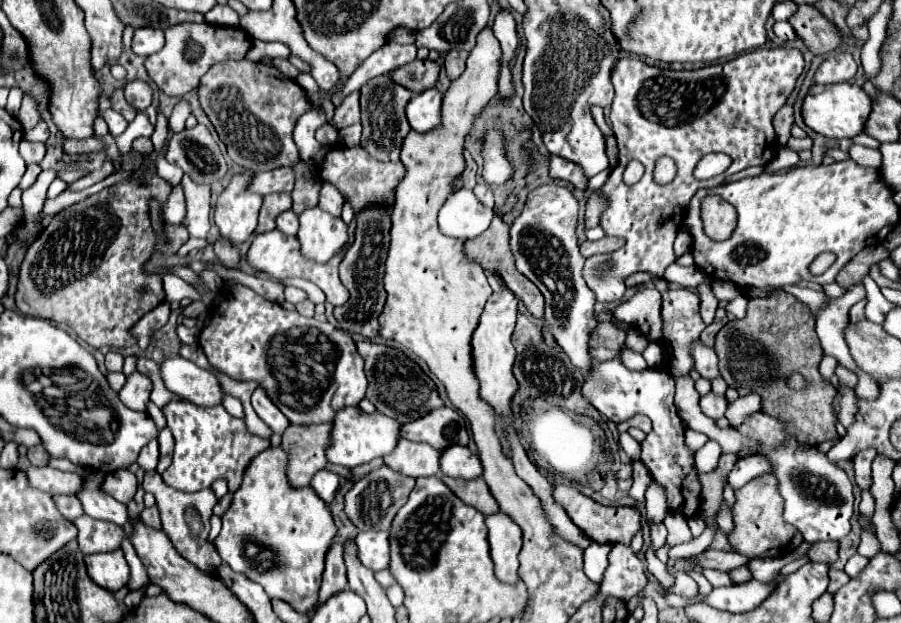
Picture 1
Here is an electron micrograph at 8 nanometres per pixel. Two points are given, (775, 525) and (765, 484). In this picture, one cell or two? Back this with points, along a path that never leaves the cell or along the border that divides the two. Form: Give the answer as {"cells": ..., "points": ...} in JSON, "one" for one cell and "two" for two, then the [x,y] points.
{"cells":"one","points":[[769,505]]}

